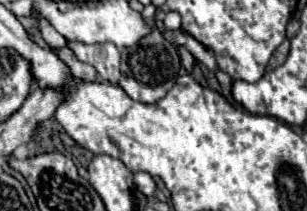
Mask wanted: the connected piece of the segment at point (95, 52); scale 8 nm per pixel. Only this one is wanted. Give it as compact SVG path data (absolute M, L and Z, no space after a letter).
M68 41L66 43L76 59L94 65L94 69L98 71L100 79L112 85L118 85L120 79L120 51L116 49L116 45L112 43L98 43L98 45L90 45L88 43L80 43L80 41Z

